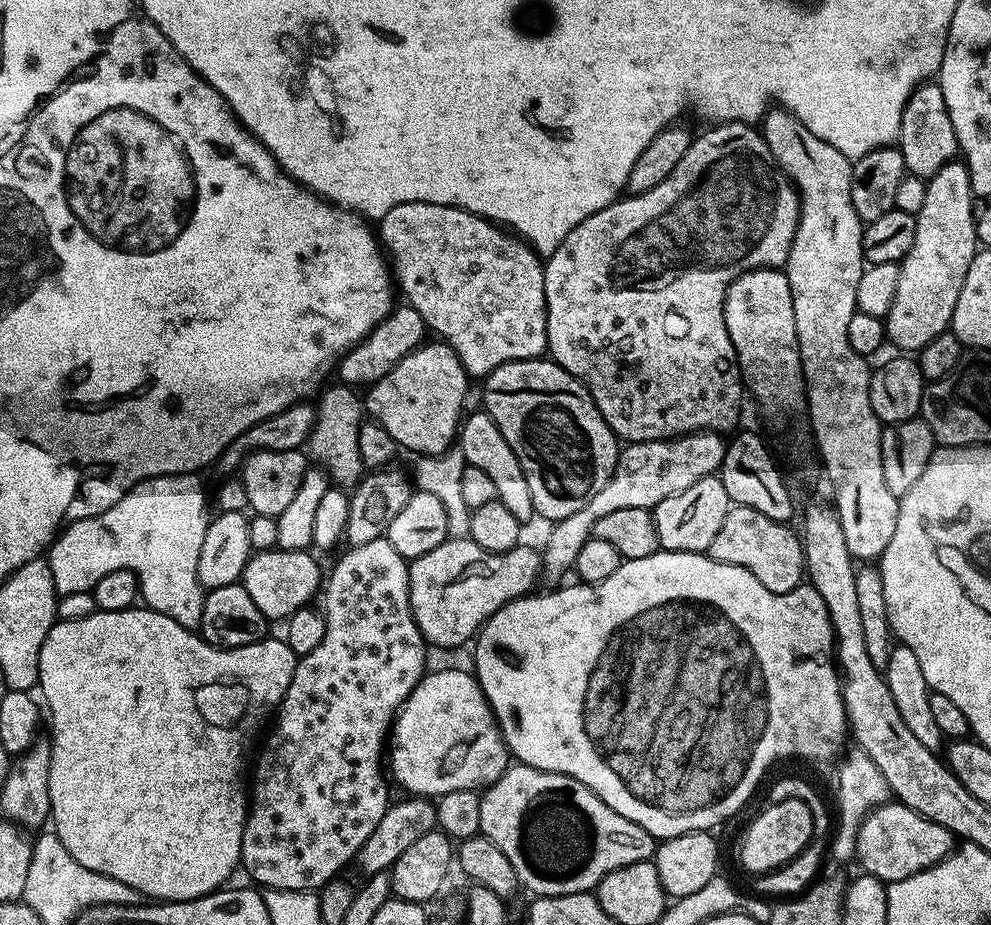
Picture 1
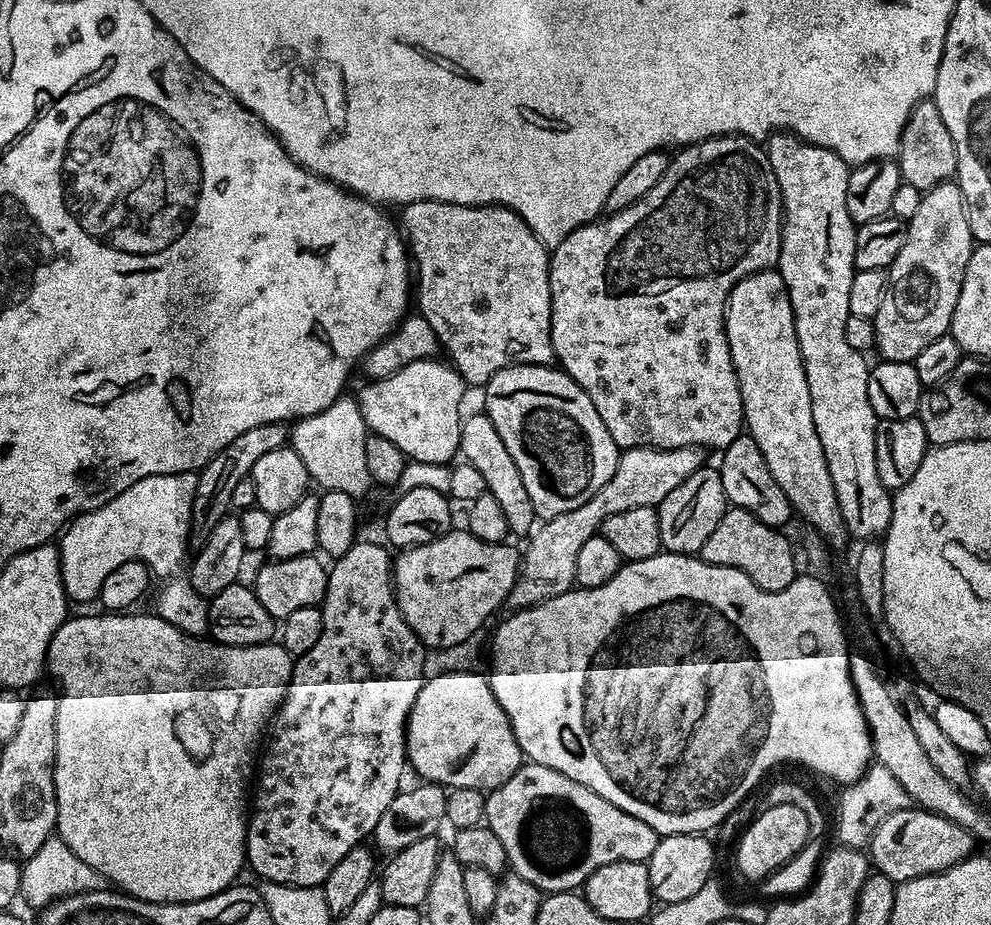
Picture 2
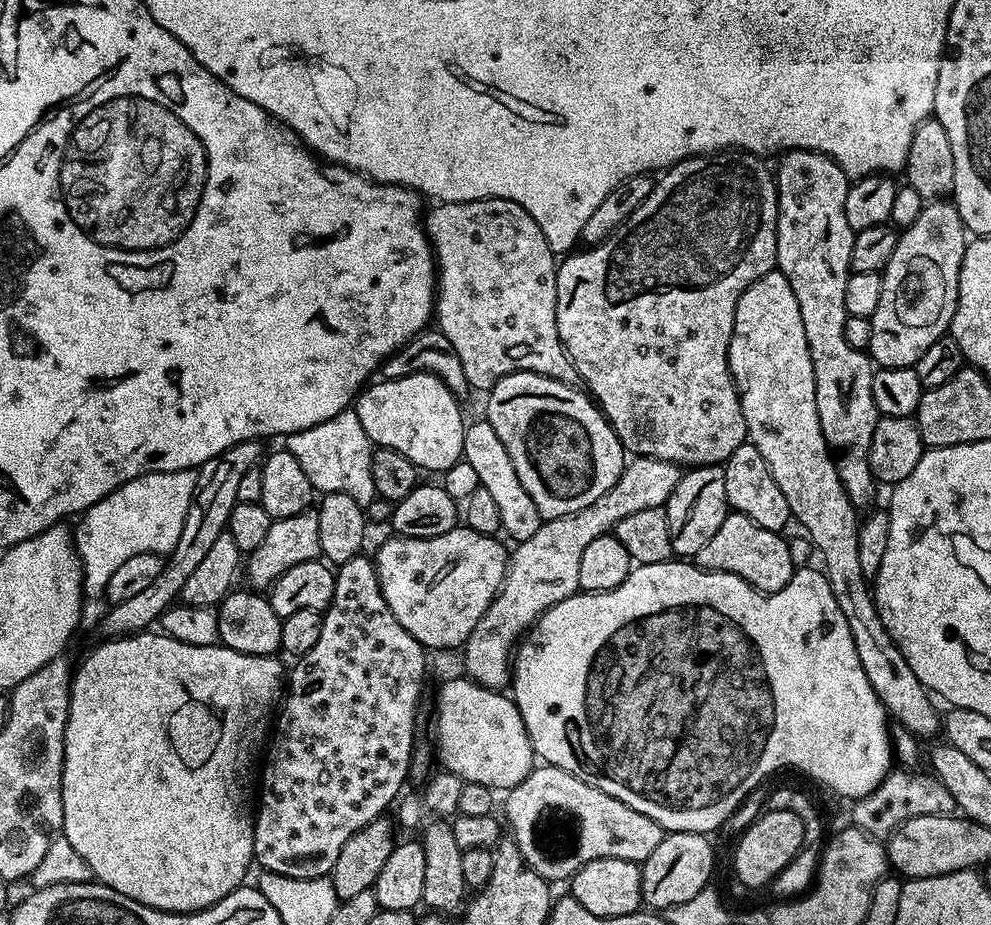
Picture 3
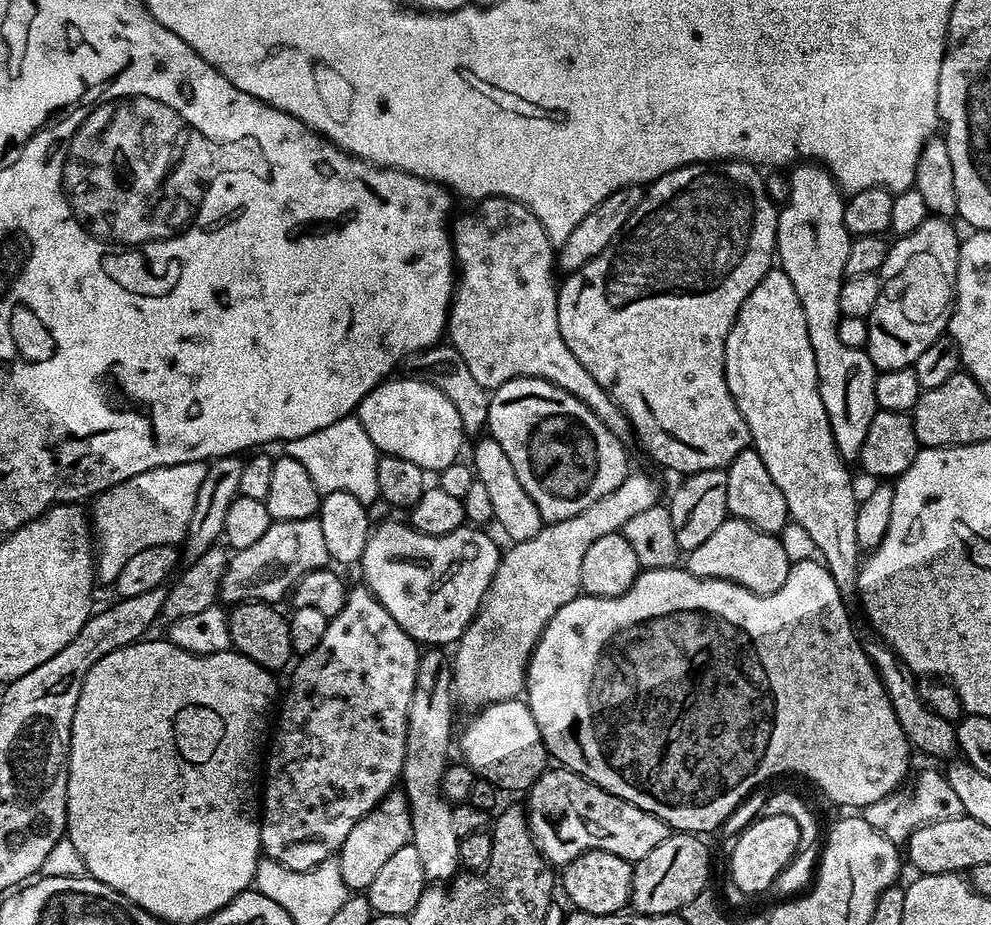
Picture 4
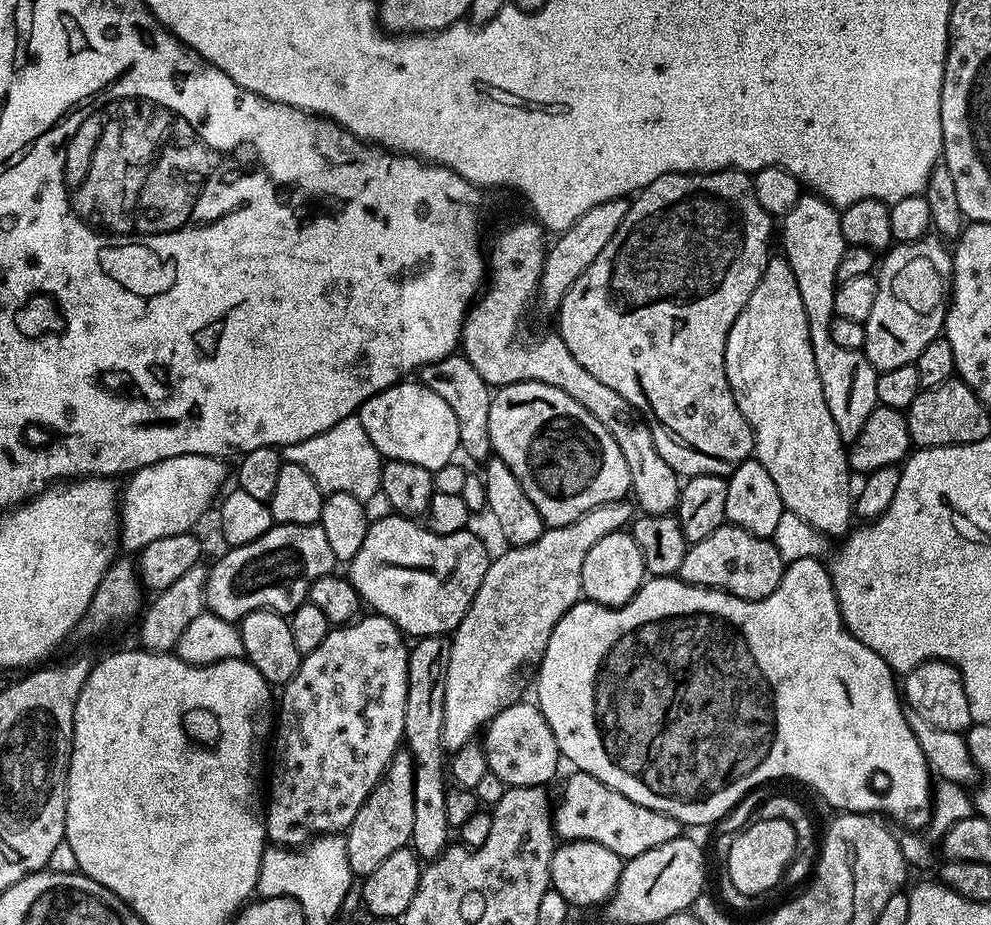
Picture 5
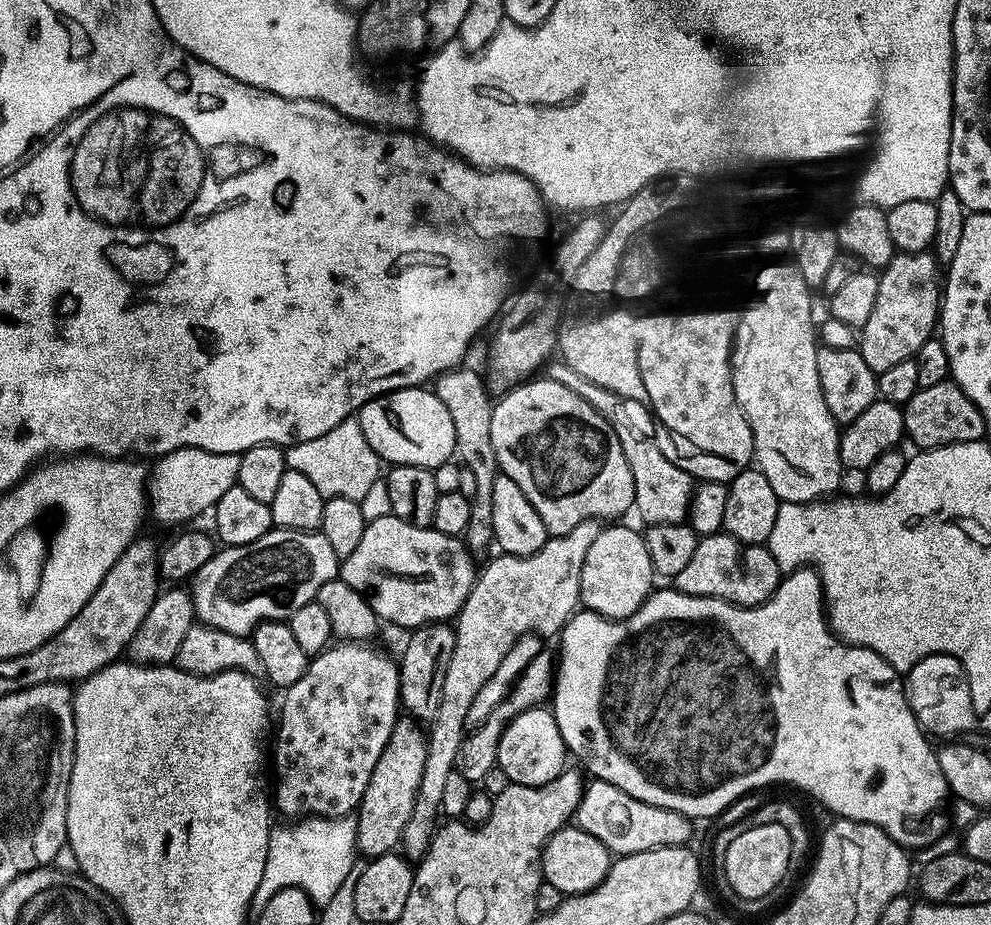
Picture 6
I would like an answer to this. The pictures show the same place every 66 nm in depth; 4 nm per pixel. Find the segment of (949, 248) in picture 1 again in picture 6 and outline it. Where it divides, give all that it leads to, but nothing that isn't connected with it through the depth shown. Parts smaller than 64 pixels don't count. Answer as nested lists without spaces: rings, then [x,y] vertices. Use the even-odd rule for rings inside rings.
[[[931,251],[900,252],[879,273],[874,310],[870,310],[870,318],[866,318],[858,332],[860,357],[872,372],[878,374],[898,362],[913,359],[922,342],[933,339],[942,299],[942,284],[939,279],[936,281],[936,268],[938,261]]]

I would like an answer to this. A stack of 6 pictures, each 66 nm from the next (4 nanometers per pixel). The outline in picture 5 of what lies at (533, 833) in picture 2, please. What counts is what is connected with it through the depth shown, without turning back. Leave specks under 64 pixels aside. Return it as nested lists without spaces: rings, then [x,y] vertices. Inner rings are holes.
[[[573,771],[571,775],[560,792],[560,801],[554,804],[554,832],[561,841],[593,840],[622,858],[631,858],[682,834],[682,825],[673,816],[630,802],[590,774]]]

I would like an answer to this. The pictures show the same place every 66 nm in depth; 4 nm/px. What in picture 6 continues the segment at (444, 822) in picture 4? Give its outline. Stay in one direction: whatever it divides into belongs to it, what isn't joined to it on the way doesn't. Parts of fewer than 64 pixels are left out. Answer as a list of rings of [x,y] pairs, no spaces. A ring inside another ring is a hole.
[[[451,623],[424,624],[407,633],[404,653],[398,656],[400,665],[400,706],[417,722],[431,722],[438,718],[438,705],[442,702],[442,682],[446,682],[446,666],[454,658],[456,629]]]

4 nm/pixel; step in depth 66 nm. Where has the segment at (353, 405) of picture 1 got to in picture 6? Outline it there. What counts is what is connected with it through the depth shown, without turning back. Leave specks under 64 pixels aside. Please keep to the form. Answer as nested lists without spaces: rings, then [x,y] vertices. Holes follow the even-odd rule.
[[[356,418],[338,422],[334,430],[326,430],[326,434],[310,438],[310,442],[298,442],[285,447],[284,461],[291,471],[303,474],[316,487],[318,494],[325,498],[337,496],[360,500],[382,476],[382,461],[370,442],[366,442],[366,434],[362,434],[362,426]]]

